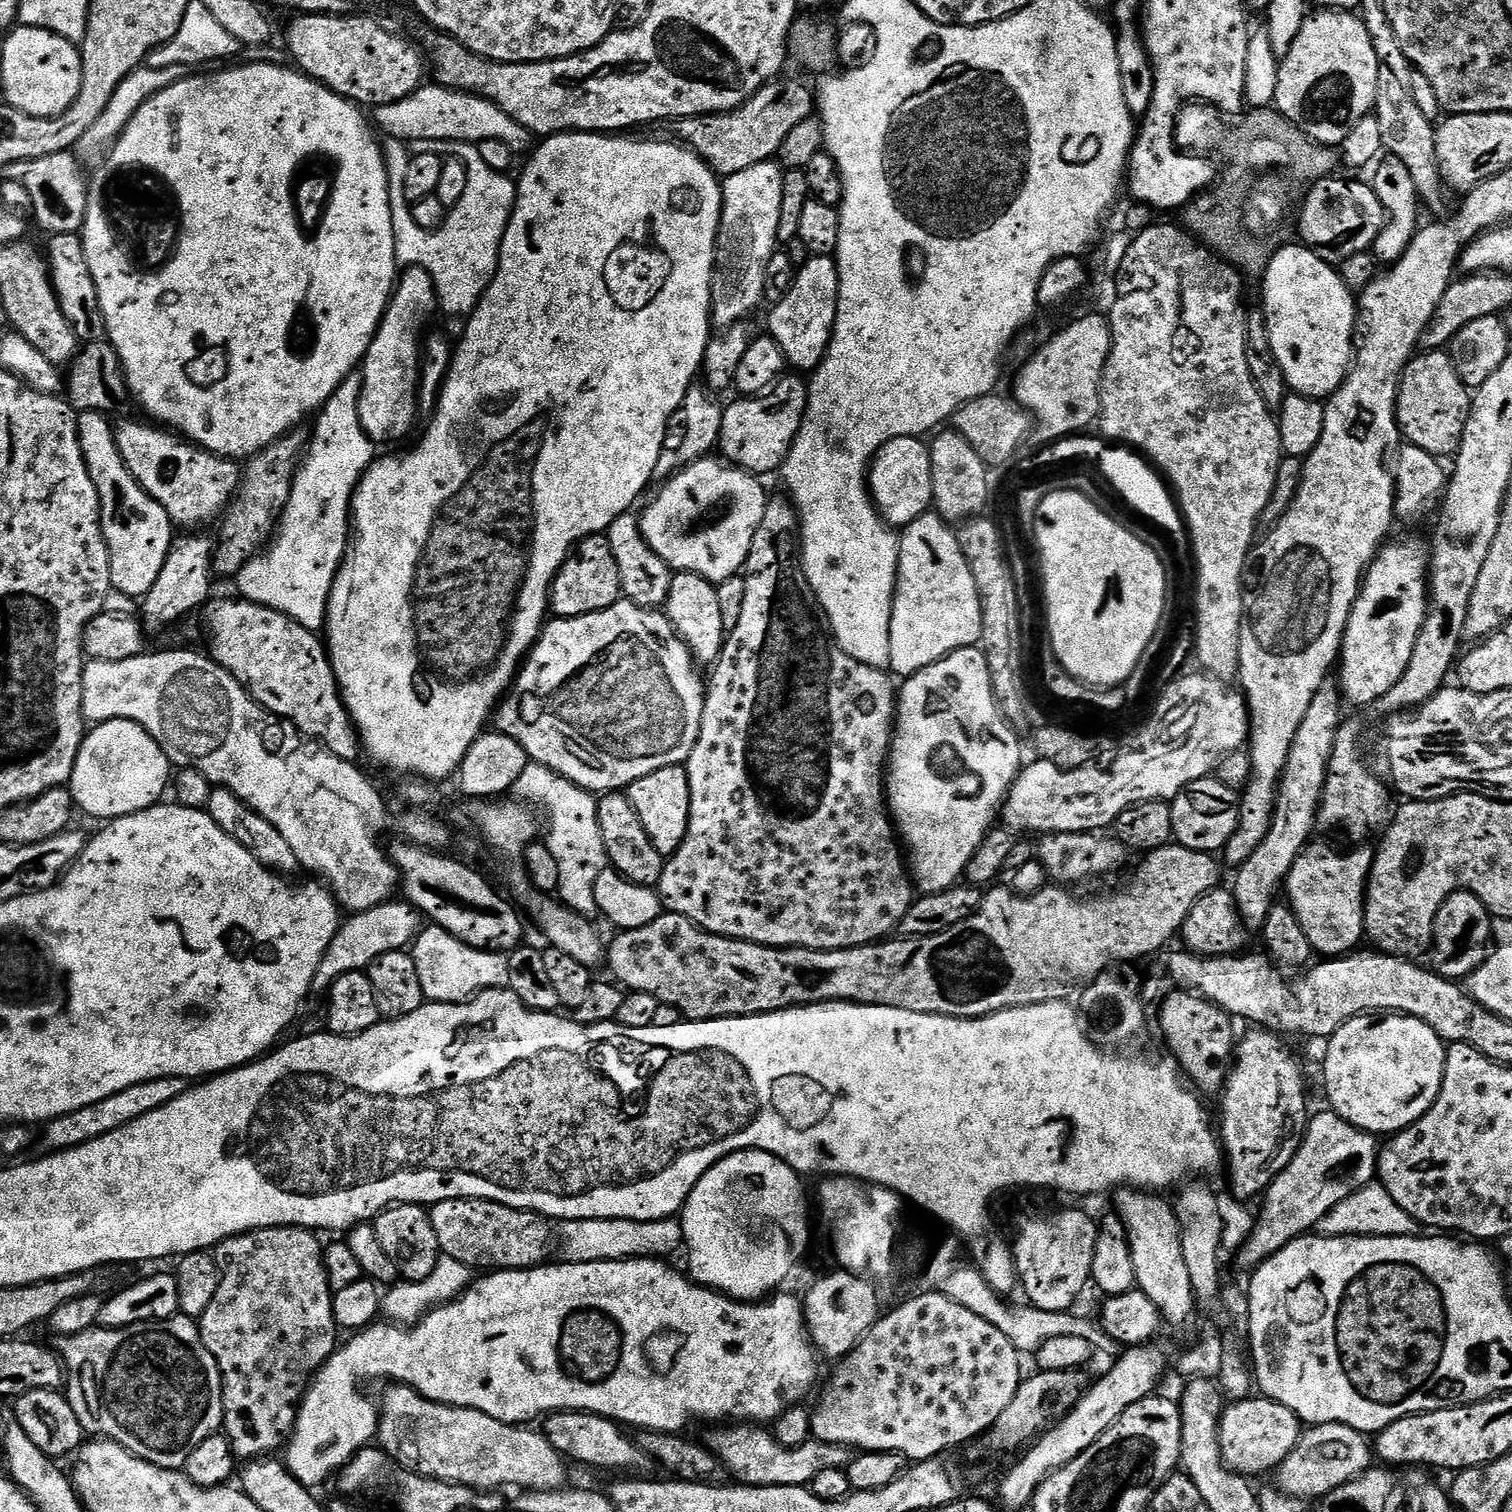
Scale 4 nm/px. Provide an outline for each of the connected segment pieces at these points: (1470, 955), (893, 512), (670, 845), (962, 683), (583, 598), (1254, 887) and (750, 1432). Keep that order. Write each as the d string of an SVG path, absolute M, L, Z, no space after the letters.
M1467 890L1450 894L1450 898L1442 902L1434 918L1430 967L1445 980L1463 981L1472 975L1476 965L1488 955L1493 940L1494 917L1488 907L1474 893Z
M903 436L883 444L870 461L868 486L872 503L884 517L885 524L896 530L907 528L910 522L925 515L933 507L929 445L919 436Z
M675 764L654 770L654 774L646 774L646 778L638 778L629 784L626 795L638 818L642 818L642 826L646 834L650 834L650 842L654 842L654 850L666 858L675 854L678 846L682 846L682 838L686 838L690 822L690 778L687 767Z
M979 647L959 648L957 652L952 652L946 658L926 666L918 674L907 677L903 681L904 689L901 687L898 692L898 707L894 717L894 735L890 749L890 759L886 765L886 799L888 801L888 811L891 815L893 825L906 849L906 864L910 869L910 879L921 893L945 892L947 888L953 887L965 875L966 869L972 856L978 850L978 846L983 842L993 827L998 813L1007 797L1008 790L1012 783L1016 781L1016 776L1020 773L1022 759L1020 760L1020 740L1017 729L1013 728L1004 718L1004 713L1000 711L992 693L992 683L990 682L990 670L986 666L986 658Z
M607 535L587 536L573 548L572 555L554 578L550 608L560 618L589 616L592 612L606 610L621 596L618 564L614 562Z
M1325 682L1318 694L1314 694L1314 702L1310 702L1310 710L1306 710L1306 718L1302 718L1302 726L1298 726L1298 734L1294 734L1290 758L1286 760L1284 773L1280 775L1270 830L1266 838L1262 838L1262 846L1258 846L1258 850L1254 850L1254 854L1250 854L1250 858L1235 869L1236 888L1233 887L1231 893L1236 899L1240 920L1249 930L1263 929L1272 905L1277 903L1279 896L1276 895L1279 892L1281 895L1294 862L1309 847L1308 839L1312 831L1317 831L1316 815L1328 781L1336 732L1342 723L1340 700L1341 689L1332 682Z
M744 1422L739 1426L732 1427L736 1428L724 1428L721 1430L721 1432L714 1433L712 1437L707 1437L706 1443L708 1447L711 1448L712 1451L720 1457L720 1463L726 1465L729 1473L731 1473L731 1475L735 1477L735 1479L741 1484L749 1484L750 1486L798 1486L799 1484L803 1484L805 1486L808 1486L811 1485L814 1474L822 1474L822 1470L830 1470L831 1468L847 1469L848 1464L850 1463L850 1461L852 1461L854 1455L853 1449L848 1448L844 1444L831 1444L830 1442L822 1442L821 1440L810 1438L805 1442L805 1444L800 1444L796 1448L787 1448L785 1444L779 1444L779 1442L776 1441L775 1435L773 1435L771 1431L763 1432L763 1430L760 1429L763 1427L753 1426L748 1422Z

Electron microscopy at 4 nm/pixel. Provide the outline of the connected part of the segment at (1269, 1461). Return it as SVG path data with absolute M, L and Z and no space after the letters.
M1267 1398L1252 1399L1237 1400L1225 1407L1224 1413L1220 1416L1220 1445L1224 1460L1232 1471L1249 1478L1257 1478L1256 1476L1262 1475L1263 1472L1270 1471L1269 1473L1271 1473L1273 1470L1279 1469L1280 1463L1291 1454L1296 1443L1300 1441L1302 1422L1294 1414L1294 1410L1290 1410L1278 1402Z

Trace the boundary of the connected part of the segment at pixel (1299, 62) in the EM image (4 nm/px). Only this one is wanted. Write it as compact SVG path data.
M1316 10L1305 16L1304 21L1302 22L1302 30L1298 30L1298 38L1294 38L1294 46L1290 46L1290 54L1286 54L1286 58L1279 61L1278 86L1274 103L1274 107L1277 111L1279 111L1281 115L1287 118L1292 124L1296 124L1305 135L1316 141L1316 143L1340 146L1343 145L1346 134L1350 134L1350 130L1354 126L1358 126L1358 122L1362 122L1362 118L1373 115L1377 98L1378 54L1374 54L1374 42L1366 30L1363 19L1352 12L1333 12L1331 10Z

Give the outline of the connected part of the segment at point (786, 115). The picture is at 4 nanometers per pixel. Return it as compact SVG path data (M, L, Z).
M777 78L758 90L742 106L729 112L715 112L705 116L680 116L667 121L667 135L675 143L683 144L700 156L717 177L752 170L762 162L772 160L779 153L790 130L814 112L814 92L800 80Z

